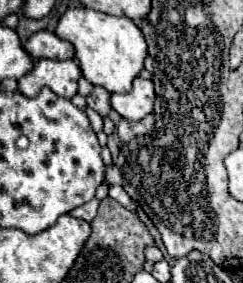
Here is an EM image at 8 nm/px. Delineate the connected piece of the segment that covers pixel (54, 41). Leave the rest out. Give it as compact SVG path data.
M38 31L26 41L26 51L34 59L72 59L74 47L72 43L60 39L52 31Z

